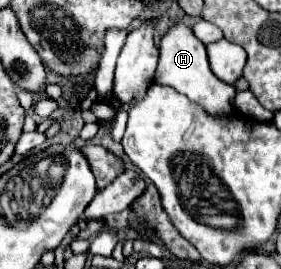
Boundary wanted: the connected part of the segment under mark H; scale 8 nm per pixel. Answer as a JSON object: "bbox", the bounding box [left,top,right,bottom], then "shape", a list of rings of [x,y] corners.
{"bbox":[155,24,235,120],"shape":[[[175,24],[161,40],[161,54],[159,54],[159,66],[155,72],[155,82],[165,84],[175,88],[177,92],[185,94],[191,102],[199,104],[207,114],[219,118],[219,120],[229,120],[235,114],[235,88],[231,84],[225,84],[219,80],[207,62],[207,52],[205,44],[195,38],[191,28],[185,24]]]}

